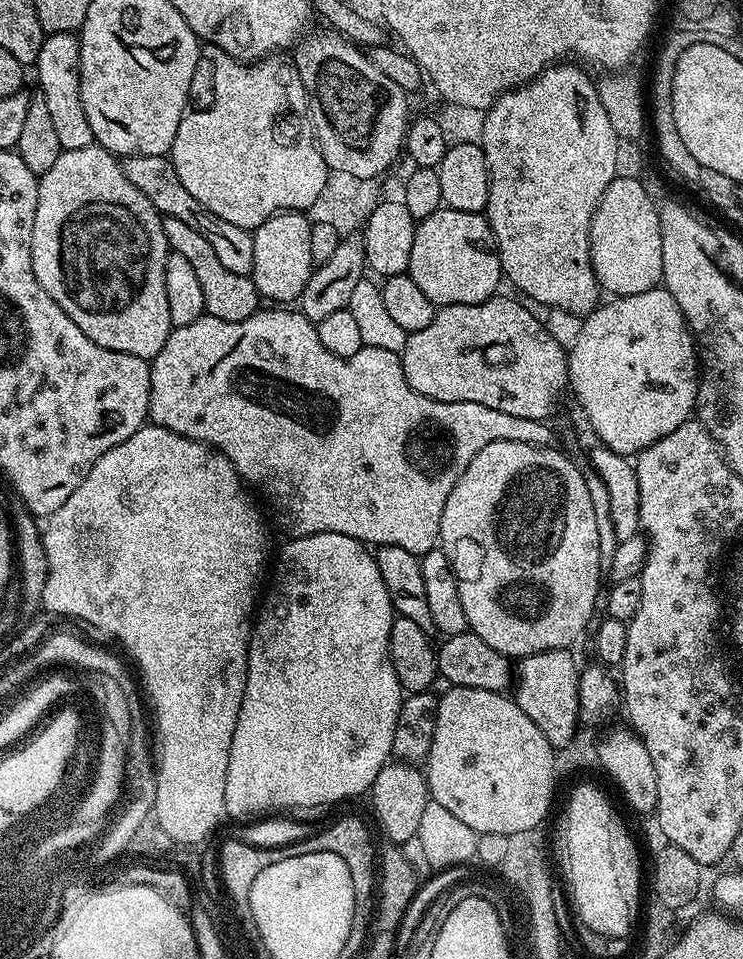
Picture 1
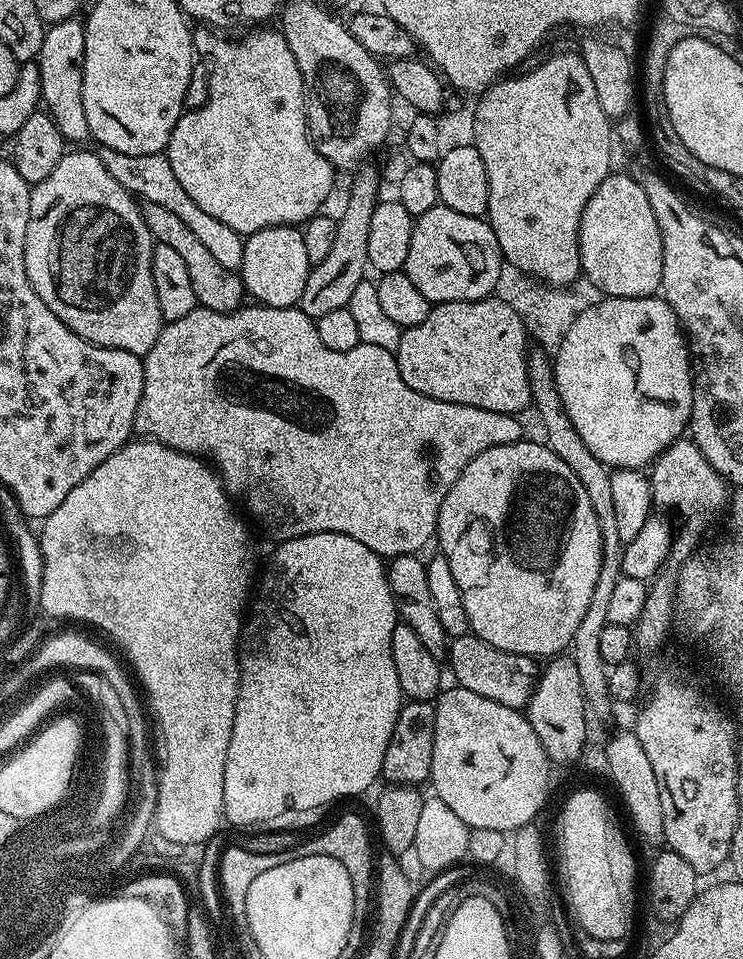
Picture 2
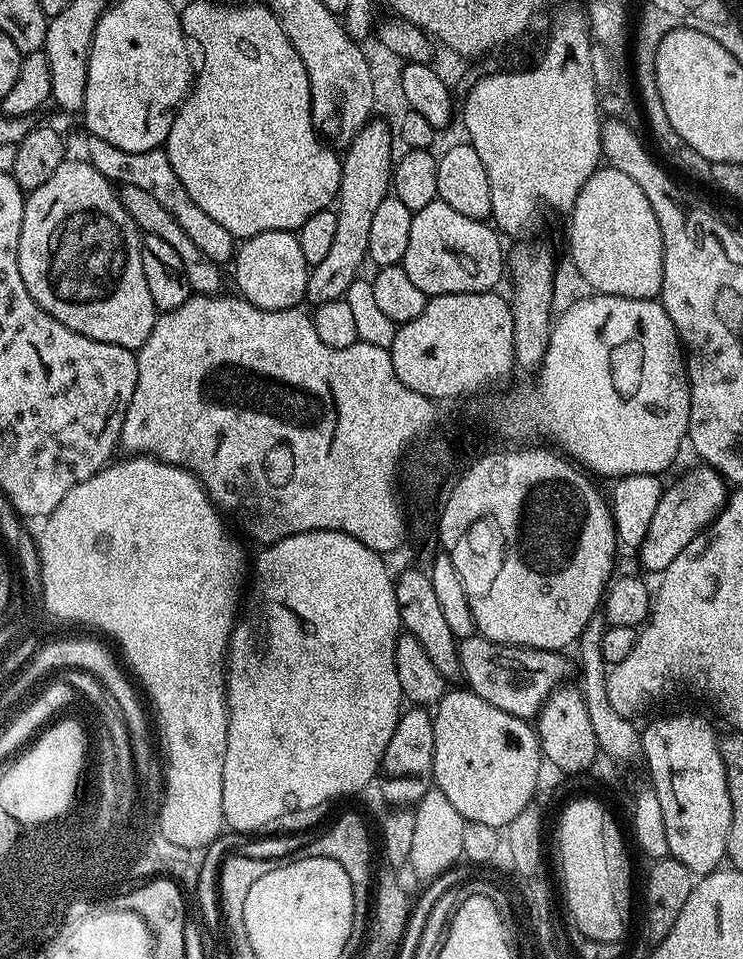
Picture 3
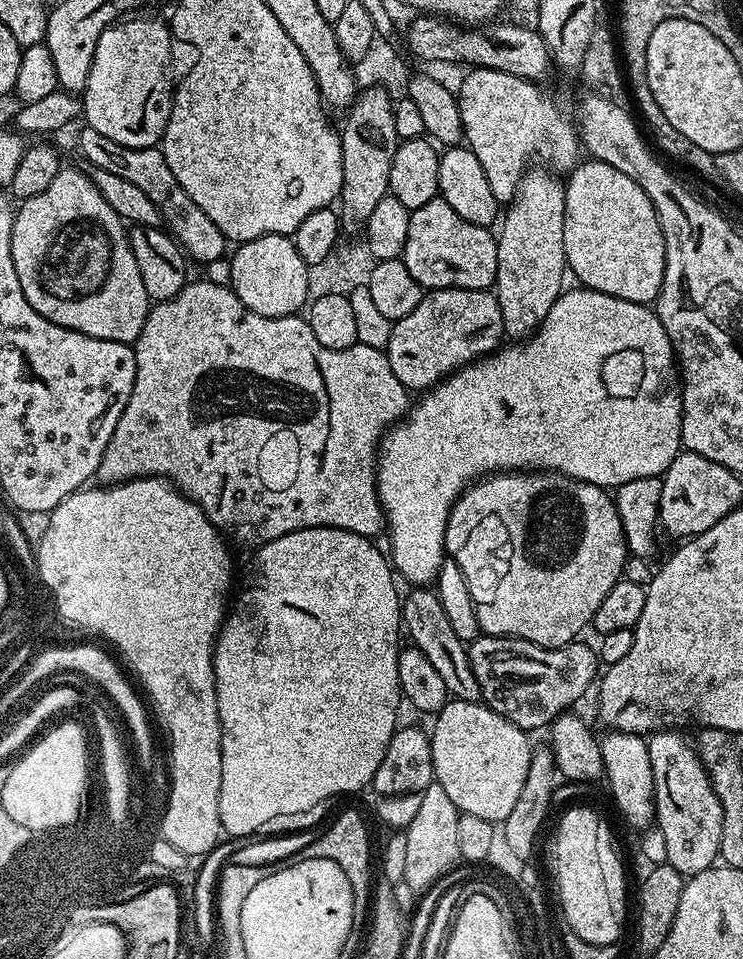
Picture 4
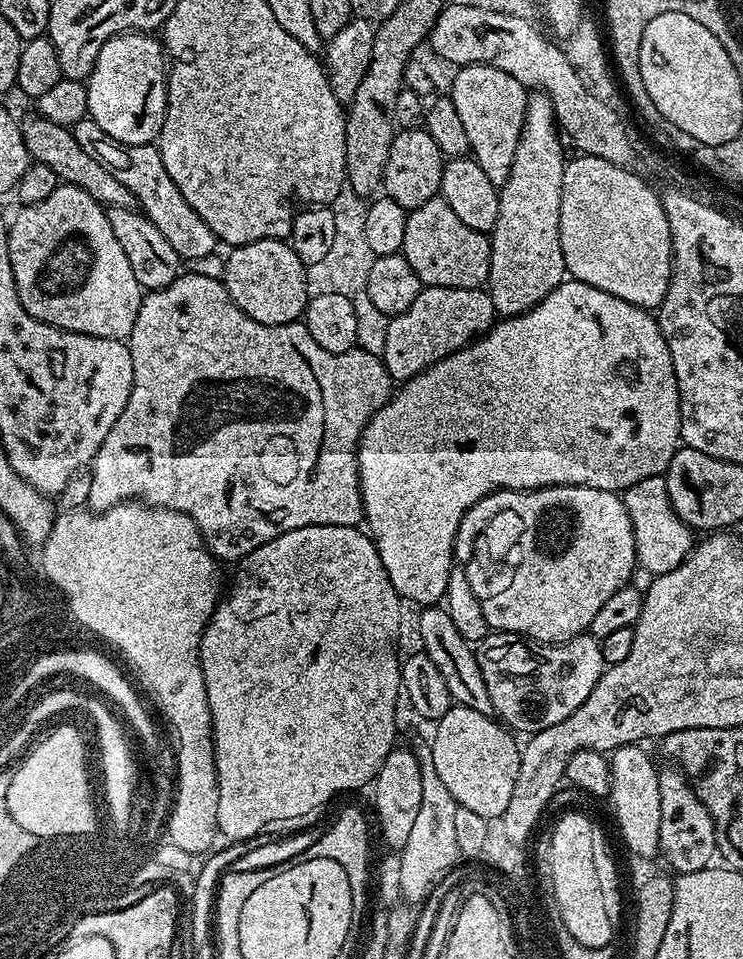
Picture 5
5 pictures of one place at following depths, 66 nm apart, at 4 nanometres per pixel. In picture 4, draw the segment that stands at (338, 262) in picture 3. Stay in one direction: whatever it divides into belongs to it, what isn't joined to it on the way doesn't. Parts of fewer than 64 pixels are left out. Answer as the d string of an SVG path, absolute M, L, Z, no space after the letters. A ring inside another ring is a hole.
M385 87L363 89L353 100L344 128L340 132L342 146L342 190L340 200L344 208L360 222L367 221L374 206L389 195L390 166L396 153L398 137L394 130L394 100Z

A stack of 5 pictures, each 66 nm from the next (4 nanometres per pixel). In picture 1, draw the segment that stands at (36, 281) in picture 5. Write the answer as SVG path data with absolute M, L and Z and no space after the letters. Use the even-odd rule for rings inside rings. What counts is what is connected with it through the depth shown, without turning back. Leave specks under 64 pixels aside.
M95 142L82 150L61 151L58 162L54 162L54 166L50 166L50 170L46 170L46 174L39 177L39 182L38 210L34 210L34 226L32 227L32 269L42 290L46 290L46 294L50 294L50 298L54 298L58 306L62 306L62 310L72 319L74 326L78 326L78 330L82 330L82 334L86 334L90 342L106 350L134 354L138 358L151 362L162 350L162 346L166 346L166 338L173 330L170 322L170 302L166 298L166 262L170 249L160 213L152 205L150 198L146 198L146 194L142 194L142 190L138 190L138 186L134 186L130 178L126 178L120 160Z

